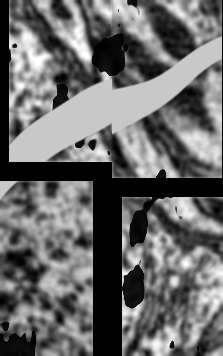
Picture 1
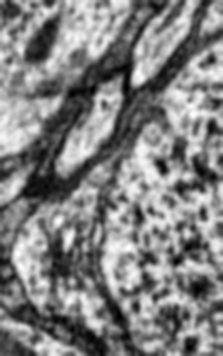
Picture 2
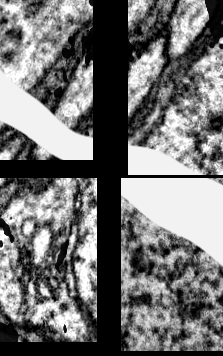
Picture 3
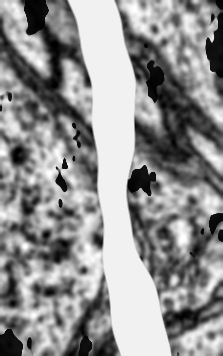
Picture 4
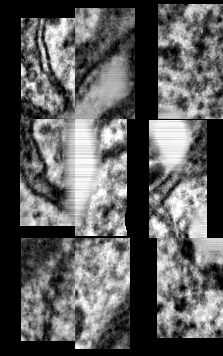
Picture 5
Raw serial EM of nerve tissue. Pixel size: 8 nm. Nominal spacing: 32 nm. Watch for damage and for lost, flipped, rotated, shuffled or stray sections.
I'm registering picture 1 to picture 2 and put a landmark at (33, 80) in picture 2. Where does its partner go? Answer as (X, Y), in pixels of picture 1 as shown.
(193, 88)

